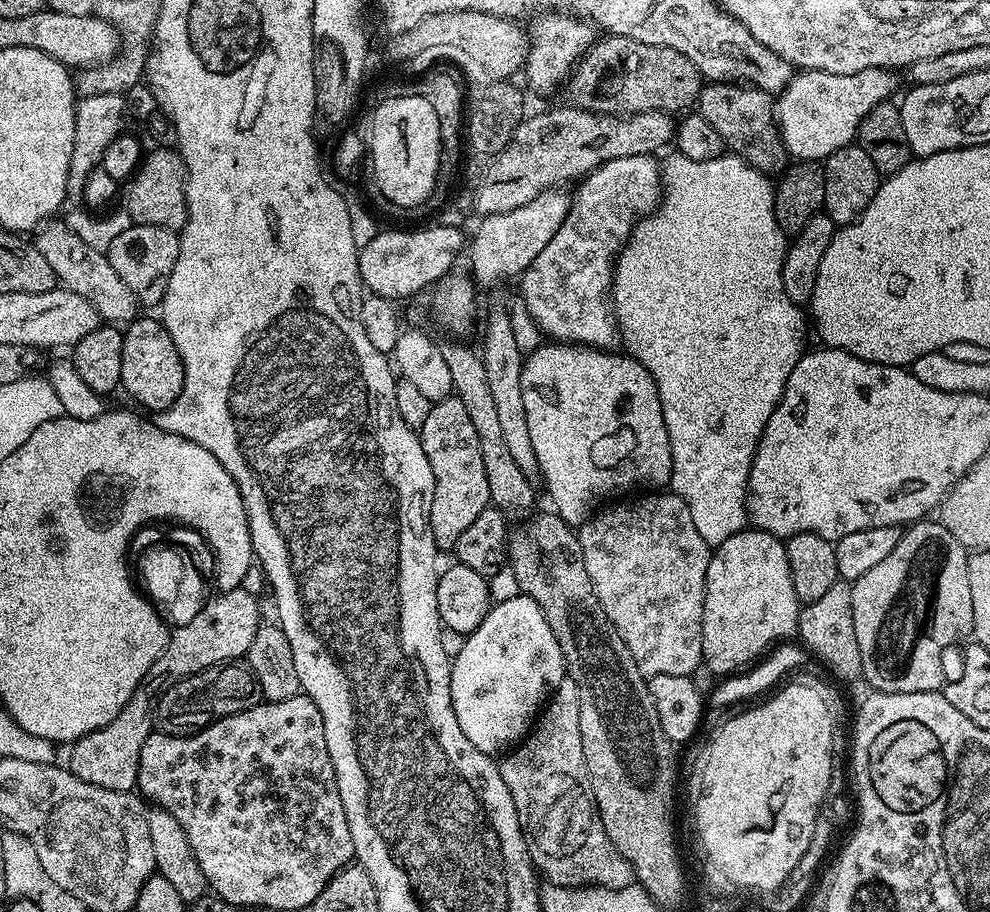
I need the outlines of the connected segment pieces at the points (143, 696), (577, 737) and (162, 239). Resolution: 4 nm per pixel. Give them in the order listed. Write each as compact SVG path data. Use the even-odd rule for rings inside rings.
M147 687L137 688L135 694L126 702L126 706L106 726L86 734L71 745L66 767L82 782L93 784L115 792L132 792L138 778L138 758L142 754L142 742L154 730L154 696ZM152 695L152 696L151 696Z
M566 678L557 686L534 727L498 767L514 798L533 865L549 885L620 888L633 883L630 862L618 854L596 815L596 799L582 754L580 695L573 680Z
M133 223L132 227L122 230L114 242L106 250L110 266L114 266L114 274L118 274L126 282L126 286L141 301L149 300L152 306L159 305L166 294L166 282L170 282L170 274L174 271L174 262L178 262L180 238L175 232L162 226Z

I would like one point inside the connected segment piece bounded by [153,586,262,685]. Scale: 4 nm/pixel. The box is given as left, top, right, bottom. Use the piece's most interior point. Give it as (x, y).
(193, 648)

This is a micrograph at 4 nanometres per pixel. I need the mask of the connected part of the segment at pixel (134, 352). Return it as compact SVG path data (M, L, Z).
M143 316L131 321L123 329L122 374L119 387L125 388L141 404L141 409L149 408L144 410L153 414L168 410L178 398L178 394L182 394L184 367L182 358L163 323L159 319L151 320L150 317Z

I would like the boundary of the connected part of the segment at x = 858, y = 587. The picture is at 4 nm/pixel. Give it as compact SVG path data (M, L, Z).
M913 523L887 558L852 584L862 676L877 692L941 691L946 675L940 668L924 668L928 659L938 659L959 636L972 631L969 553L943 524L928 523Z

